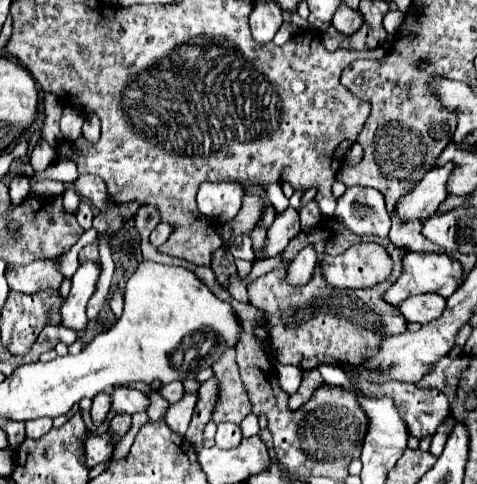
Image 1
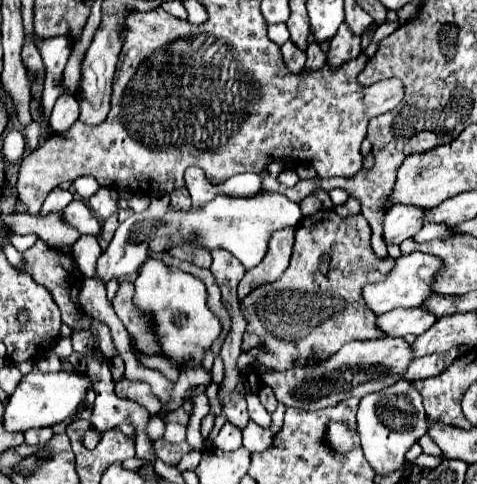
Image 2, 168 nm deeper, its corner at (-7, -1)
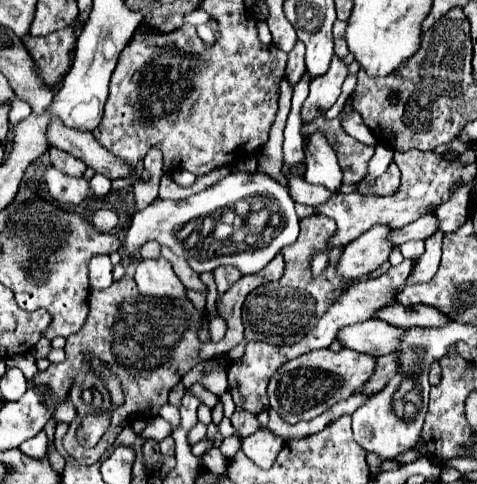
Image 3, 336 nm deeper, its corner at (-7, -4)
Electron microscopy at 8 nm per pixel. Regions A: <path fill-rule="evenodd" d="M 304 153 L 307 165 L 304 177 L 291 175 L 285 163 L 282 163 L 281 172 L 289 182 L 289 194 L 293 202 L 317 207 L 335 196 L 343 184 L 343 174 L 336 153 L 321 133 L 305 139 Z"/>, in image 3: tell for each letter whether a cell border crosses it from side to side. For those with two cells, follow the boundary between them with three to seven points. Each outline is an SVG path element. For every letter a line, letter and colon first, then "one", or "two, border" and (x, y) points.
A: two, border (304, 177), (309, 183), (324, 185), (335, 192)

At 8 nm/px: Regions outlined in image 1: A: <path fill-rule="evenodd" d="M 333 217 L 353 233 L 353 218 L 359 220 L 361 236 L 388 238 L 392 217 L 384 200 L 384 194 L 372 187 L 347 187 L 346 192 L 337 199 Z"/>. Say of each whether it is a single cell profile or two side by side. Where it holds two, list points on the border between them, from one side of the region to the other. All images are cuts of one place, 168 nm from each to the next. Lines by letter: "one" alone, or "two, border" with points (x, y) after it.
A: one

